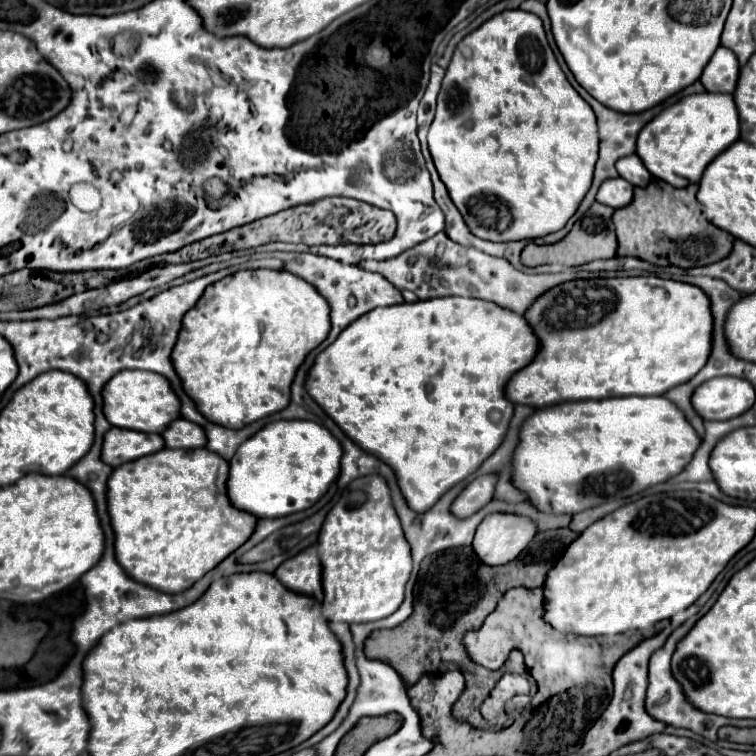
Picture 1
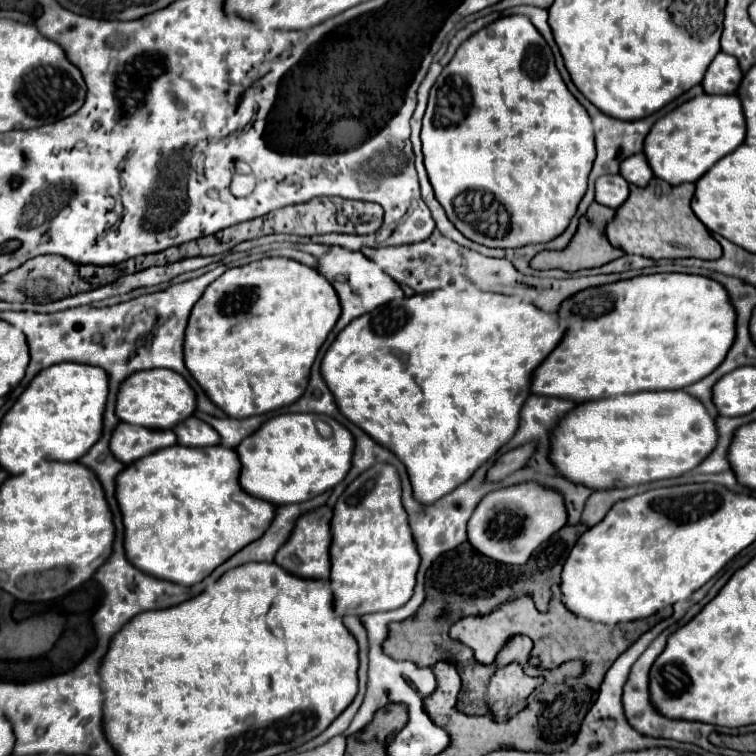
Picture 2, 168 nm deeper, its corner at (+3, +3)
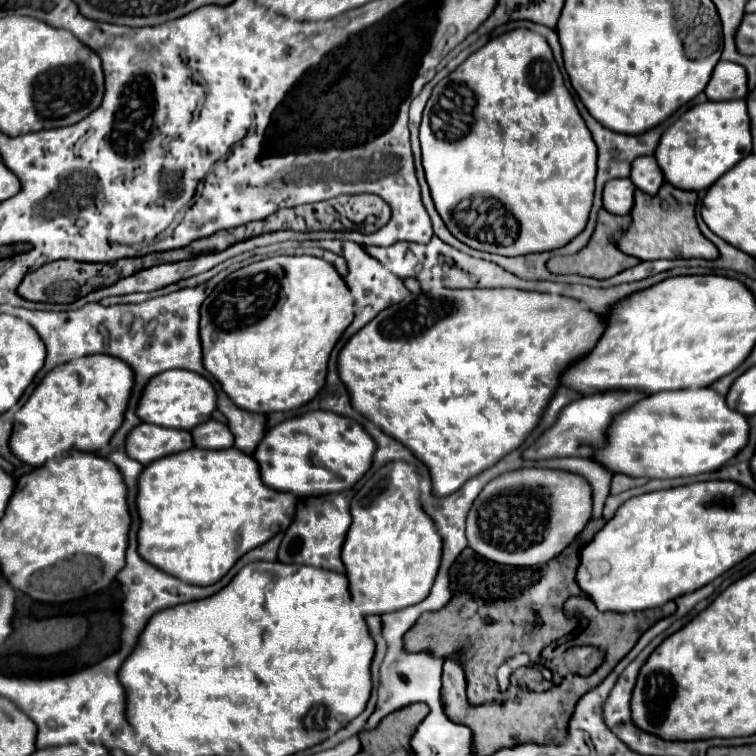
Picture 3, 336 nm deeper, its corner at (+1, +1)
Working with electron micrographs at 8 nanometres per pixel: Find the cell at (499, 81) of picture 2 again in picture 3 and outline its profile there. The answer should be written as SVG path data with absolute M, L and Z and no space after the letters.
M517 28L473 52L433 88L419 138L435 208L449 232L471 248L503 256L545 252L565 246L585 228L595 190L597 146L541 34Z

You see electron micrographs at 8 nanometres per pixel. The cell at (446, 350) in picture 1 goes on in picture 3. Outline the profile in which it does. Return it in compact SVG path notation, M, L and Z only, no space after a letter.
M443 288L441 292L437 290L435 294L423 292L419 296L403 300L403 302L393 304L393 306L385 308L383 312L379 312L365 328L361 328L357 334L353 334L349 338L349 342L345 344L345 348L339 354L337 370L339 370L341 382L349 390L353 408L357 412L361 412L367 420L375 422L387 436L391 436L397 442L401 442L403 446L407 446L427 466L429 476L431 476L431 484L433 484L433 496L443 498L443 496L457 492L457 488L461 488L465 484L465 480L481 474L485 468L491 468L505 454L509 454L511 450L515 450L523 444L527 434L541 420L541 414L543 414L551 394L559 386L561 372L569 366L569 362L575 362L577 358L585 356L597 344L599 336L603 334L603 326L605 326L603 316L593 314L587 308L581 308L581 304L577 304L575 300L569 300L563 296L525 292L525 290L515 290L515 288L491 288L491 290L485 290L485 288L481 288L481 290Z

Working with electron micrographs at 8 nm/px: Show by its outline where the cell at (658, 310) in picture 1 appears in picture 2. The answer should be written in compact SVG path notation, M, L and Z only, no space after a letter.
M651 274L577 292L559 308L559 320L567 326L561 344L535 370L531 392L567 398L577 404L643 390L675 390L709 376L735 342L737 312L727 290L713 278L697 274Z

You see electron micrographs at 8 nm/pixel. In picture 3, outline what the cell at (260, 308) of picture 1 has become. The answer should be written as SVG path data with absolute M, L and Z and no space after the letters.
M275 256L275 258L267 258L267 260L249 264L245 268L235 270L233 274L229 274L221 284L215 286L215 290L203 302L203 306L201 306L201 328L199 328L201 346L203 346L203 368L221 384L223 392L241 410L259 412L259 414L295 410L295 408L307 404L309 400L313 400L317 396L317 392L321 390L321 386L325 384L329 354L331 354L335 342L339 340L339 336L343 334L343 330L351 324L351 320L353 320L353 296L351 296L349 288L345 286L343 278L337 274L337 270L329 262L315 258L315 256Z

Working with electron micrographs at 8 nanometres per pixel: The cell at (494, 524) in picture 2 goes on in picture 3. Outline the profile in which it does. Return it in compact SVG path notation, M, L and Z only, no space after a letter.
M521 468L493 478L467 516L469 546L487 560L537 566L567 548L591 518L591 486L585 478L545 468Z

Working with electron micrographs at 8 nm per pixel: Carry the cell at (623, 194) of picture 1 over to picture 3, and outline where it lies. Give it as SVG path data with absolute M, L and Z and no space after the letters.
M629 178L609 180L603 190L603 208L613 214L629 214L633 206L633 192L635 184Z

